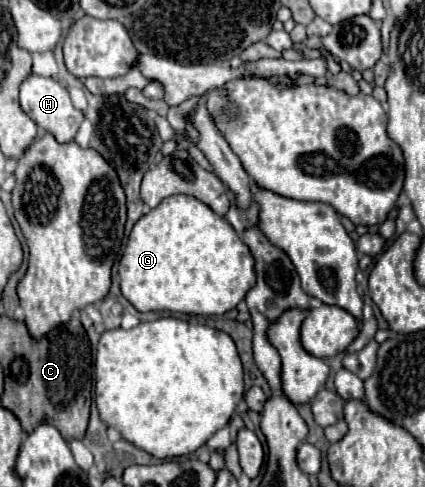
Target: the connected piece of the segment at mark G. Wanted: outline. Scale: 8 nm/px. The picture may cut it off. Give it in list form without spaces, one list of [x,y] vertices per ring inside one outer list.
[[[186,194],[164,198],[134,224],[124,256],[120,258],[118,276],[124,298],[140,312],[170,310],[202,316],[218,316],[236,308],[236,304],[244,300],[246,292],[256,284],[254,258],[248,246],[240,240],[224,216],[218,216],[204,202]]]

